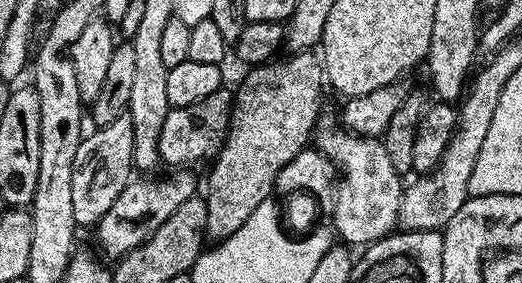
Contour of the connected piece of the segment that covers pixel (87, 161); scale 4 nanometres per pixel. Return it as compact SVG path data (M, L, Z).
M126 113L122 114L114 121L110 121L110 125L96 127L92 129L92 132L90 131L81 138L78 153L74 153L74 177L70 177L70 190L74 200L74 221L77 228L80 229L88 226L91 228L99 223L102 217L106 217L106 209L110 209L110 205L114 205L118 193L122 193L122 189L126 189L126 185L131 183L134 178L134 164L132 162L134 157L134 125L130 121L130 117Z

